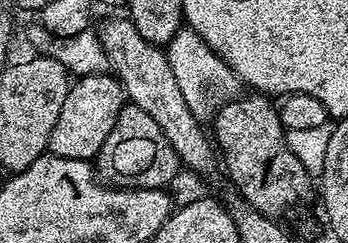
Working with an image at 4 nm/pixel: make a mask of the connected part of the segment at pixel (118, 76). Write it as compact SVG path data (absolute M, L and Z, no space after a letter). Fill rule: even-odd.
M127 18L105 21L97 35L115 79L123 86L126 99L141 106L141 110L145 110L145 114L149 114L149 118L161 126L165 138L169 138L169 146L173 146L179 155L180 165L203 174L206 168L217 164L216 145L208 133L207 136L203 133L201 121L191 113L189 106L185 106L185 97L181 94L181 86L177 86L177 78L173 78L166 51L158 44L145 42L145 38L137 34L137 26L133 26Z

